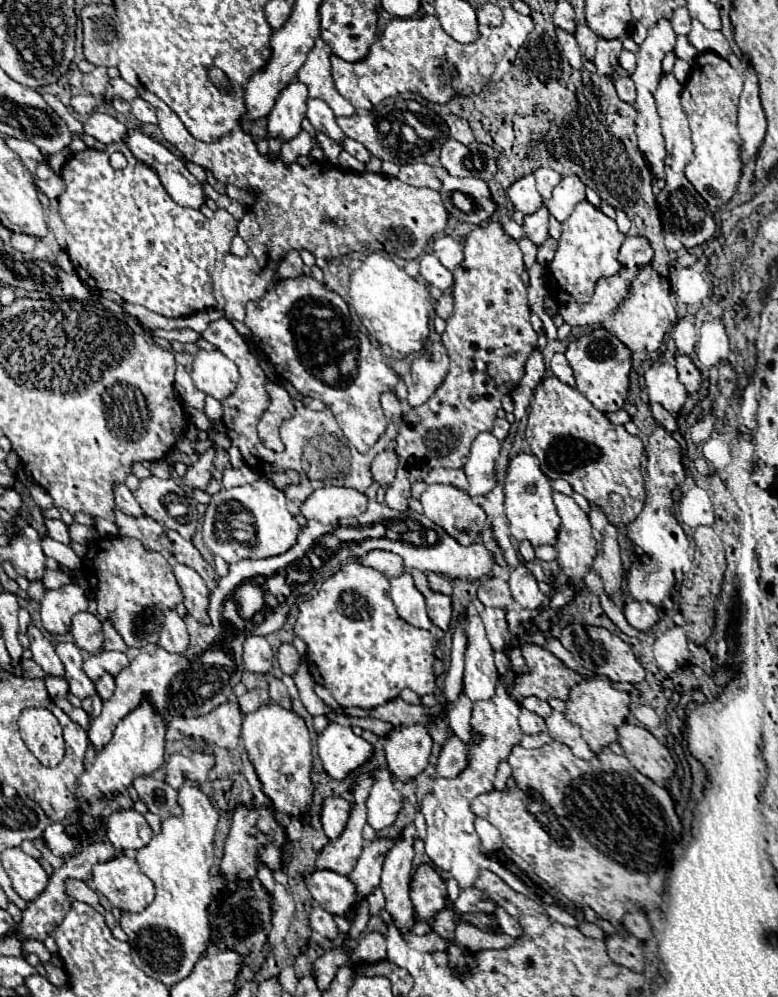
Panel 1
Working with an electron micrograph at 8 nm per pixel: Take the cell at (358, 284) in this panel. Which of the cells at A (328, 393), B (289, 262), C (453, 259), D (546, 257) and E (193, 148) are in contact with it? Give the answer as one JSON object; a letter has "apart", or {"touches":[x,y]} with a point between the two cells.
{"A":{"touches":[348,307]},"B":"apart","C":"apart","D":"apart","E":{"touches":[377,251]}}

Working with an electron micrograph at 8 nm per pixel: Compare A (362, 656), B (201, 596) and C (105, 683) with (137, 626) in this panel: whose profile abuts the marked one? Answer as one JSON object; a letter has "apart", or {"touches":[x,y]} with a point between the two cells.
{"A":"apart","B":{"touches":[177,584]},"C":"apart"}

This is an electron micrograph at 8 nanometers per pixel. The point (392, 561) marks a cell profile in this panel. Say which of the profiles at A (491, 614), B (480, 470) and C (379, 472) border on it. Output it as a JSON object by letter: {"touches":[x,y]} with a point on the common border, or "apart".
{"A":"apart","B":"apart","C":"apart"}

